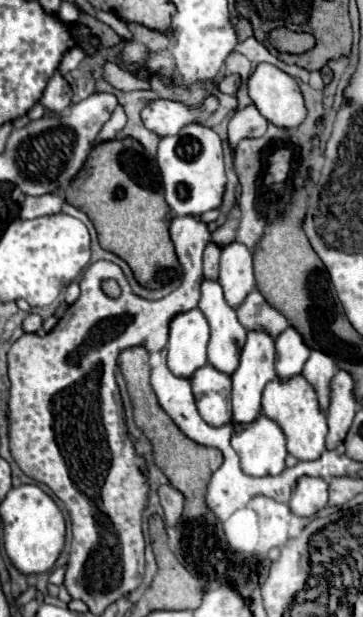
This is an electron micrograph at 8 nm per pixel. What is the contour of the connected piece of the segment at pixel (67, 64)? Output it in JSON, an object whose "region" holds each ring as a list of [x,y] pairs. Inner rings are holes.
{"region":[[[73,47],[64,54],[59,64],[58,70],[62,75],[65,75],[65,73],[75,69],[84,58],[85,53],[80,48]]]}

